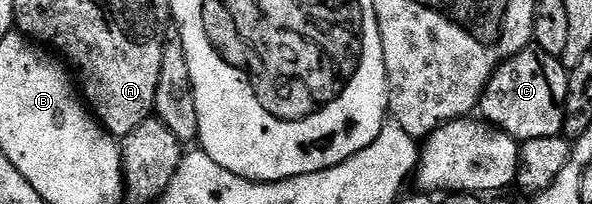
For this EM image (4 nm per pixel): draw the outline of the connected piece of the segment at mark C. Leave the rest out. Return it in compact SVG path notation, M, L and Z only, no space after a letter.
M528 48L517 52L517 56L513 56L509 61L499 65L495 75L483 89L483 95L477 107L478 113L496 129L503 130L520 144L529 140L558 138L563 134L563 109L567 99L568 73L569 71L562 61L547 51Z

